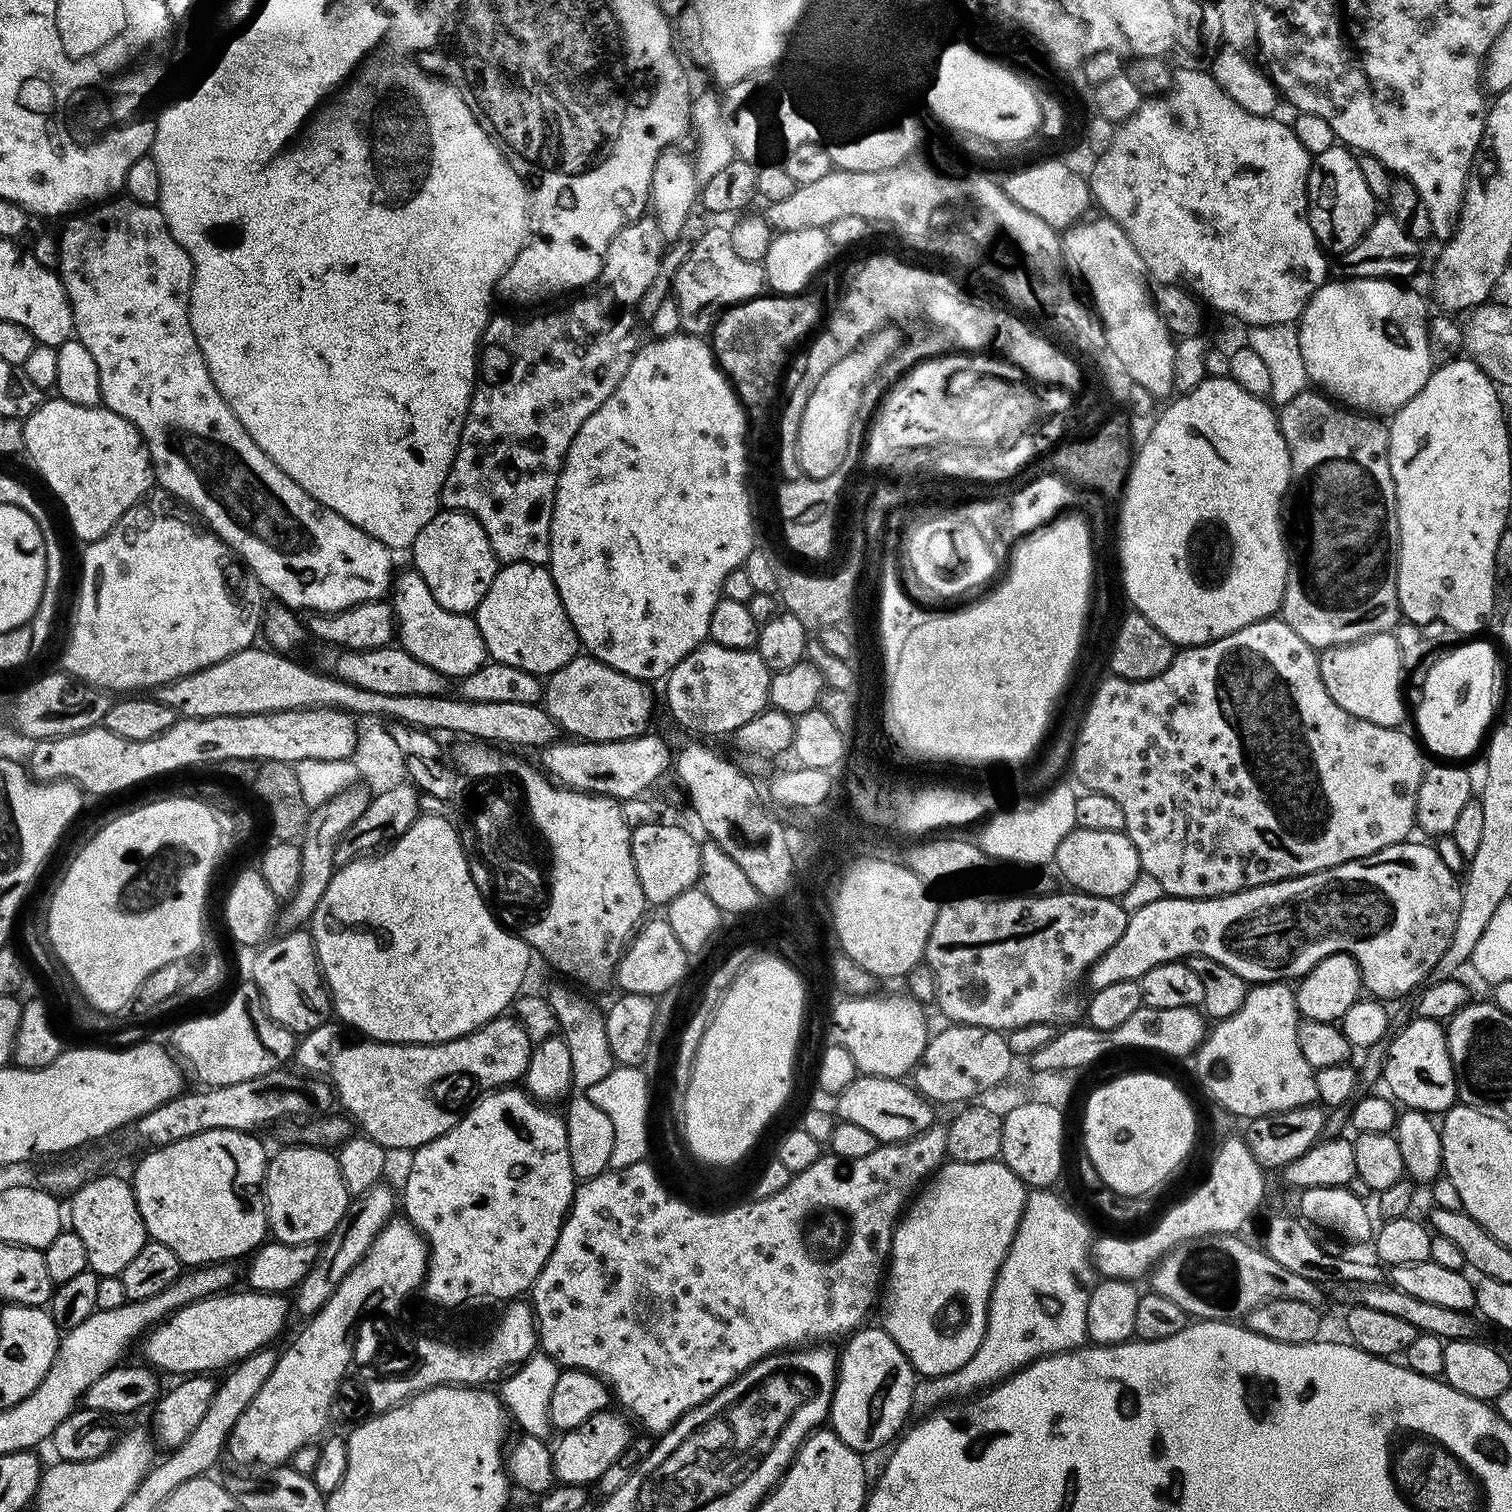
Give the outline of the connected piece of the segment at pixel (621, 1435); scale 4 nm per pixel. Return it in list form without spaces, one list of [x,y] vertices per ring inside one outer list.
[[[605,1410],[586,1418],[582,1426],[574,1426],[574,1430],[563,1433],[560,1441],[551,1445],[554,1474],[560,1484],[592,1486],[595,1480],[602,1479],[619,1462],[620,1455],[632,1440],[633,1425],[619,1411],[612,1411]]]

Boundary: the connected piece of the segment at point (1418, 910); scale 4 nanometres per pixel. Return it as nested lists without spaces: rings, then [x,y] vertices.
[[[1412,843],[1391,844],[1380,852],[1370,854],[1366,860],[1351,860],[1321,872],[1311,872],[1305,876],[1293,876],[1290,880],[1279,880],[1273,884],[1263,884],[1257,888],[1247,888],[1229,896],[1215,896],[1209,900],[1191,900],[1190,898],[1178,898],[1177,896],[1164,896],[1158,902],[1150,902],[1150,906],[1142,906],[1142,910],[1129,915],[1126,922],[1126,930],[1122,930],[1122,938],[1118,938],[1118,942],[1114,942],[1114,946],[1110,946],[1101,957],[1093,962],[1092,967],[1086,973],[1086,983],[1088,982],[1091,987],[1090,989],[1097,990],[1102,987],[1111,986],[1116,982],[1126,982],[1127,980],[1140,982],[1148,971],[1153,970],[1160,964],[1187,961],[1190,956],[1214,958],[1214,962],[1222,962],[1222,966],[1227,966],[1228,969],[1234,970],[1234,974],[1238,974],[1252,986],[1274,983],[1276,981],[1292,982],[1297,978],[1307,975],[1312,968],[1318,966],[1328,955],[1344,952],[1356,960],[1360,968],[1361,985],[1367,990],[1369,988],[1372,991],[1369,993],[1373,997],[1404,996],[1407,992],[1412,991],[1415,993],[1431,977],[1438,958],[1442,958],[1442,954],[1446,954],[1446,950],[1450,946],[1450,938],[1454,934],[1454,926],[1460,917],[1462,884],[1458,879],[1457,873],[1452,872],[1450,866],[1446,866],[1444,856],[1441,853],[1436,853],[1428,844]]]

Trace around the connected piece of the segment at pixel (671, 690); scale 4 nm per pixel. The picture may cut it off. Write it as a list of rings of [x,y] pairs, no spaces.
[[[705,642],[672,668],[663,687],[668,712],[682,727],[704,736],[724,736],[727,732],[728,735],[736,733],[769,707],[771,681],[772,673],[756,651],[730,650]]]

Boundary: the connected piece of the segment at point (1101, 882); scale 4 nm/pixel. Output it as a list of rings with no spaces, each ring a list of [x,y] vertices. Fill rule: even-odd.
[[[1075,827],[1072,832],[1058,842],[1054,865],[1064,875],[1065,885],[1075,891],[1092,896],[1119,898],[1140,876],[1140,859],[1128,836],[1124,832],[1106,830],[1086,830]]]

